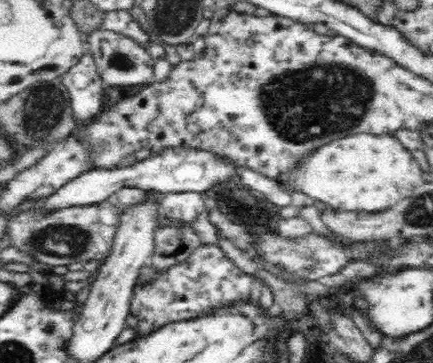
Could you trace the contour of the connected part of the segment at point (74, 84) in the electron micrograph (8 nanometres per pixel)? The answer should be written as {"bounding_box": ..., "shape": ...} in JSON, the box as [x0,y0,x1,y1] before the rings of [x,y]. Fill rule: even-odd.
{"bounding_box":[60,35,106,120],"shape":[[[82,35],[82,40],[83,56],[60,77],[68,88],[76,120],[89,120],[93,112],[101,112],[106,86],[99,76],[87,36]]]}

